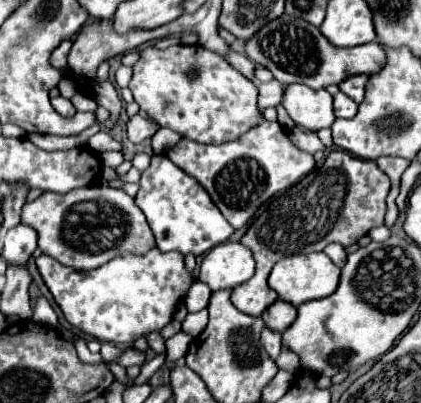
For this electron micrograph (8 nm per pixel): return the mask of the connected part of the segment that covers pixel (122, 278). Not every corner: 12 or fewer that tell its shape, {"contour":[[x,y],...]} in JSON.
{"contour":[[180,253],[36,267],[72,327],[118,345],[166,327]]}

